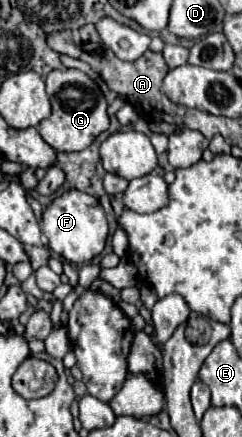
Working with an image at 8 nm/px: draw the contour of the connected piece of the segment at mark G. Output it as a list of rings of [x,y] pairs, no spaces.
[[[63,69],[63,71],[51,71],[45,79],[47,83],[47,95],[53,105],[51,117],[43,119],[39,123],[41,137],[55,149],[55,151],[81,151],[87,149],[95,137],[109,127],[107,117],[107,101],[99,87],[81,71],[77,69]]]

